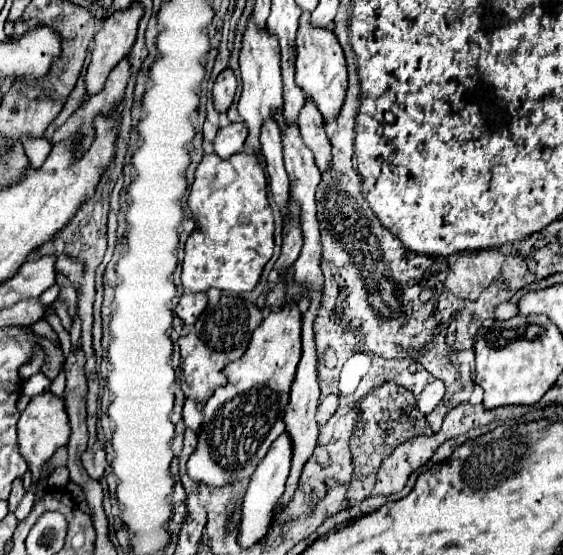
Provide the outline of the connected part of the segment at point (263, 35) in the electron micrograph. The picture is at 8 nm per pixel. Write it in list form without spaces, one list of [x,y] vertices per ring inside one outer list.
[[[252,16],[246,24],[244,36],[242,36],[242,48],[238,54],[240,64],[240,78],[242,78],[242,96],[238,102],[238,112],[246,120],[248,126],[248,138],[246,146],[252,150],[260,150],[258,134],[264,120],[272,118],[272,110],[280,108],[284,104],[282,100],[282,76],[280,76],[280,52],[278,52],[278,40],[276,36],[270,36],[270,32],[264,28],[256,28]]]

